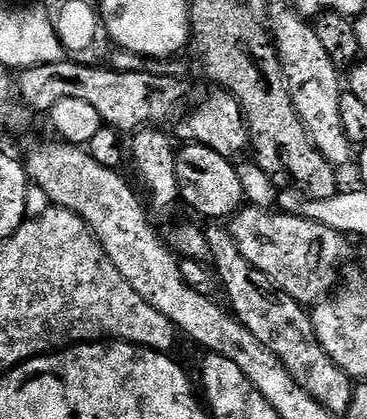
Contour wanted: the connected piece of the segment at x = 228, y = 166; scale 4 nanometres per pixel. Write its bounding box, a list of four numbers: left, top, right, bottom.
[175,142,244,221]

